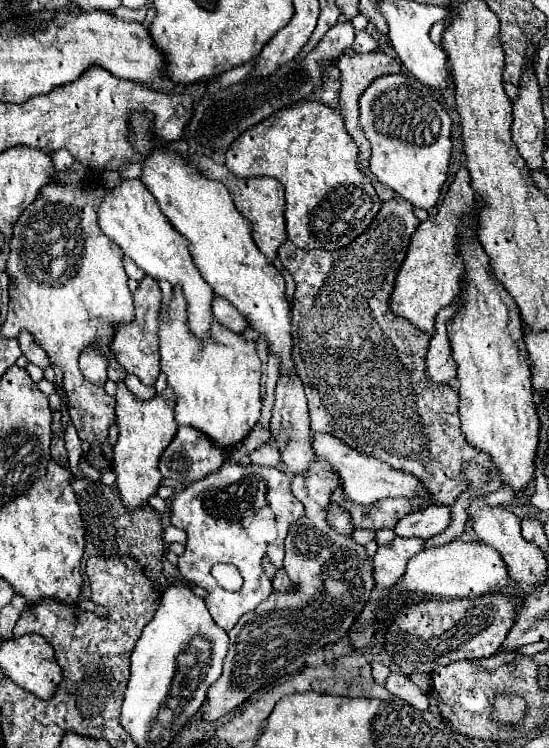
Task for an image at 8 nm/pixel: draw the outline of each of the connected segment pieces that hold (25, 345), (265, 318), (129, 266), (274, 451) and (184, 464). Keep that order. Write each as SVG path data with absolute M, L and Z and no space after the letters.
M26 330L20 332L18 342L20 342L20 350L24 352L24 356L26 356L32 364L36 364L36 366L40 366L40 368L48 368L48 366L50 366L50 358L48 358L46 350L44 350L38 342L34 342L34 338L32 338L30 332L26 332Z
M148 114L132 116L132 142L138 152L150 152L150 156L144 160L140 180L158 200L170 224L190 242L188 252L202 278L212 286L214 294L232 302L246 318L248 326L266 338L270 354L278 356L280 360L280 376L294 376L296 364L290 354L292 306L286 298L284 276L256 248L250 234L250 222L240 212L236 212L230 192L218 180L208 180L200 172L192 170L192 166L186 164L178 154L152 150L152 136L148 136L148 128Z
M124 254L124 268L129 279L136 280L139 282L145 276L144 271L138 268L136 264L132 262L132 260L130 260L130 258L128 258L128 256L126 256L125 254Z
M266 442L262 446L258 446L254 452L250 452L250 460L252 464L260 464L260 466L280 466L280 454L274 442Z
M180 426L174 440L160 456L158 470L164 478L178 478L186 484L216 472L226 460L226 450L214 448L204 434L190 426Z

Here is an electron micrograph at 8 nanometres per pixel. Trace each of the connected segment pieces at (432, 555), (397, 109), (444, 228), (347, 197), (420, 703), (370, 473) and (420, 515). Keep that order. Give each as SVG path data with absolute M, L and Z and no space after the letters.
M454 540L438 548L422 550L414 558L410 558L400 584L392 586L390 592L402 590L402 592L416 592L430 596L438 594L438 598L452 600L452 598L476 598L486 592L500 590L506 584L508 584L506 564L494 548L480 542L470 544L470 542Z
M410 74L382 76L360 98L360 126L372 144L370 172L416 208L436 206L452 152L452 120L432 90Z
M462 166L456 172L454 182L450 184L438 208L438 214L428 222L420 224L418 230L414 232L412 242L408 246L406 260L400 266L400 272L396 276L396 286L390 296L392 312L408 318L420 330L426 330L430 334L434 330L436 314L460 294L460 288L462 288L460 284L464 274L464 260L460 258L460 234L462 234L462 228L472 230L470 216L472 216L474 202L476 202L476 196L470 186L470 172L466 166Z
M304 100L292 108L278 112L270 120L252 126L240 138L236 138L226 152L226 168L240 178L274 176L282 182L286 194L286 234L288 240L298 248L340 250L370 226L382 206L382 200L378 198L372 182L358 170L356 156L358 146L346 132L344 118L322 102Z
M390 672L390 676L386 678L386 688L398 696L402 702L408 702L410 706L416 706L418 710L426 710L428 708L428 696L420 692L420 688L404 674L400 672Z
M314 434L312 438L312 446L314 446L314 454L318 458L324 458L326 462L330 462L332 470L340 476L342 480L342 488L344 488L344 494L348 498L352 498L354 502L358 504L372 504L372 502L378 502L382 498L396 498L396 496L404 496L404 498L412 498L412 496L432 496L428 494L428 490L418 482L416 476L412 474L406 474L406 472L400 472L400 470L394 470L392 466L372 458L372 456L366 456L366 454L360 454L352 448L348 448L348 444L340 442L338 438L334 438L332 434Z
M436 504L436 506L428 506L424 510L418 510L418 512L412 512L408 516L404 516L394 532L402 538L412 538L412 536L418 536L418 538L432 538L436 534L442 534L448 526L450 526L450 508L444 506L444 504Z

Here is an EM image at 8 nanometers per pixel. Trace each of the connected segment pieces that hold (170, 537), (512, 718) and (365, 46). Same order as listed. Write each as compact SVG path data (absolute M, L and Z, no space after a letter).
M170 524L170 526L164 530L164 540L166 540L168 544L172 544L172 542L184 544L184 530L180 530L180 528L176 528L176 526Z
M504 694L498 696L494 700L494 714L492 718L502 722L502 724L516 724L524 718L524 700L520 696L512 696L512 694Z
M362 30L362 32L356 32L356 40L354 40L352 48L358 50L358 52L368 52L370 48L378 48L378 44L380 42L372 34L368 34L366 30Z

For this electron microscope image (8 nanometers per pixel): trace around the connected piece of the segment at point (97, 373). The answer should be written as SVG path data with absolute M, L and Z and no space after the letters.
M88 346L88 350L80 356L80 372L92 384L104 386L104 382L108 380L106 378L108 362L110 362L110 358L102 350L96 350L96 346Z

